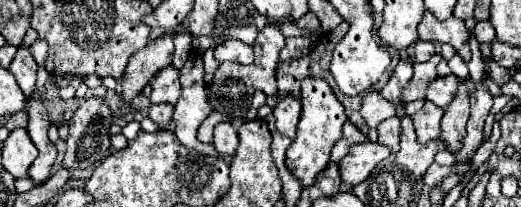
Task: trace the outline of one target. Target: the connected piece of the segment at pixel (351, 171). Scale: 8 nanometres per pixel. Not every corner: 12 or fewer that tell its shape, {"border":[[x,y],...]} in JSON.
{"border":[[355,144],[339,164],[353,190],[389,154],[383,144]]}

